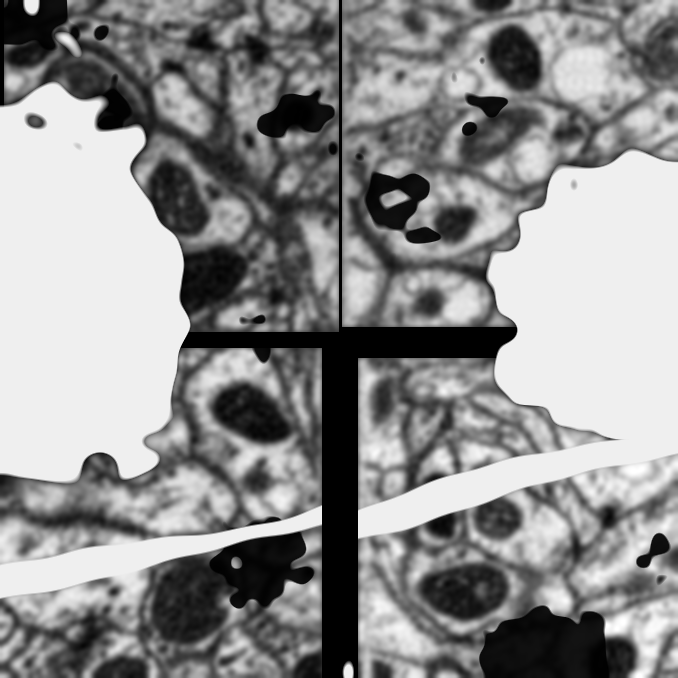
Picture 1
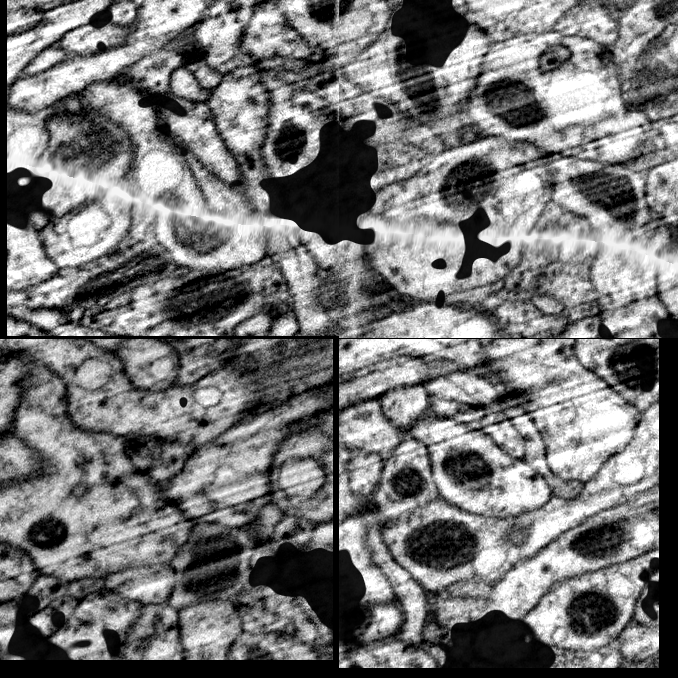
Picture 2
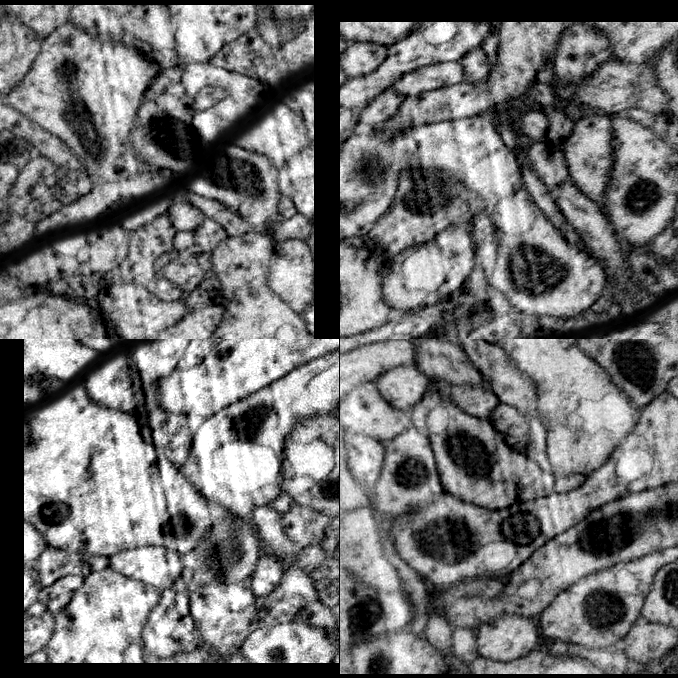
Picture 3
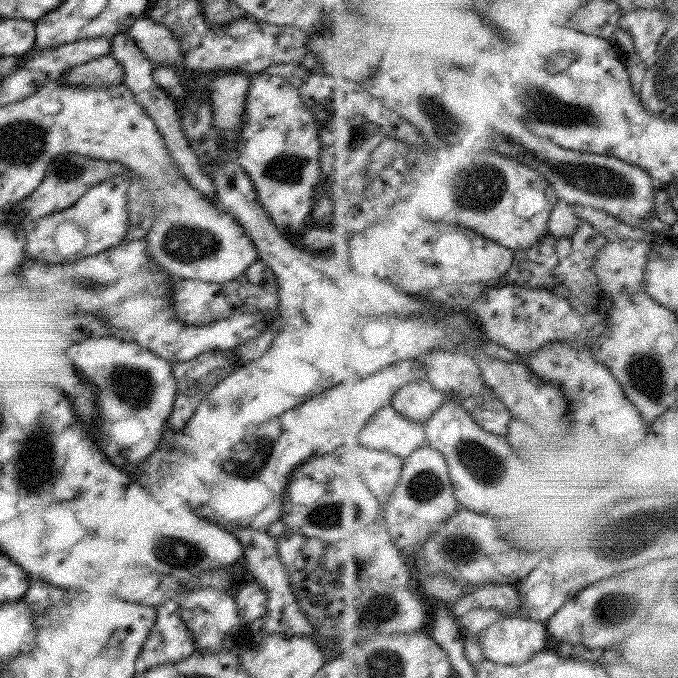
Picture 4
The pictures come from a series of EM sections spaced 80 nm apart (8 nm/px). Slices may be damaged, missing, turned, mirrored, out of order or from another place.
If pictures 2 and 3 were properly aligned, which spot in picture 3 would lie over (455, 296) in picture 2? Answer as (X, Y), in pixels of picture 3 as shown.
(70, 282)

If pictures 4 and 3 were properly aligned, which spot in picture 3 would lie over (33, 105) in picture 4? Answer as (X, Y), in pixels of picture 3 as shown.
(384, 131)

